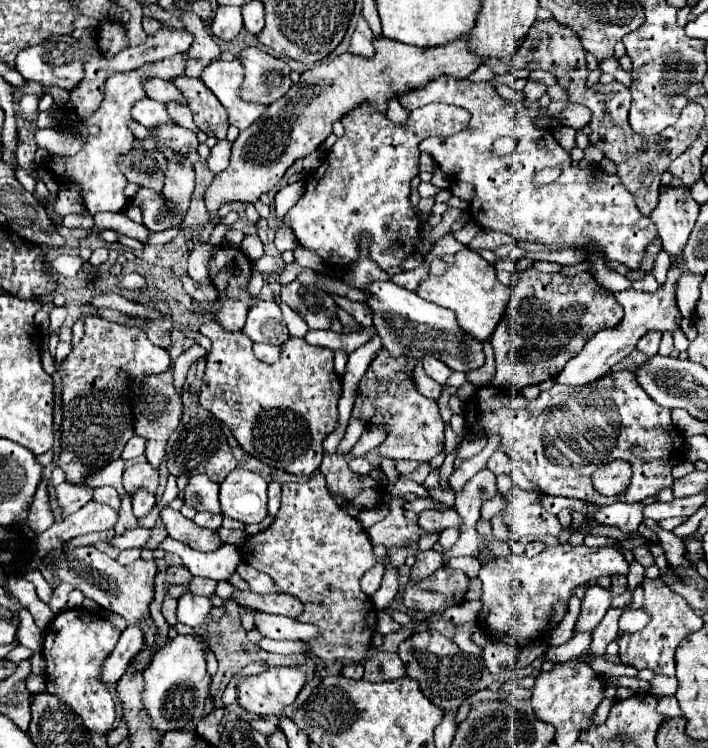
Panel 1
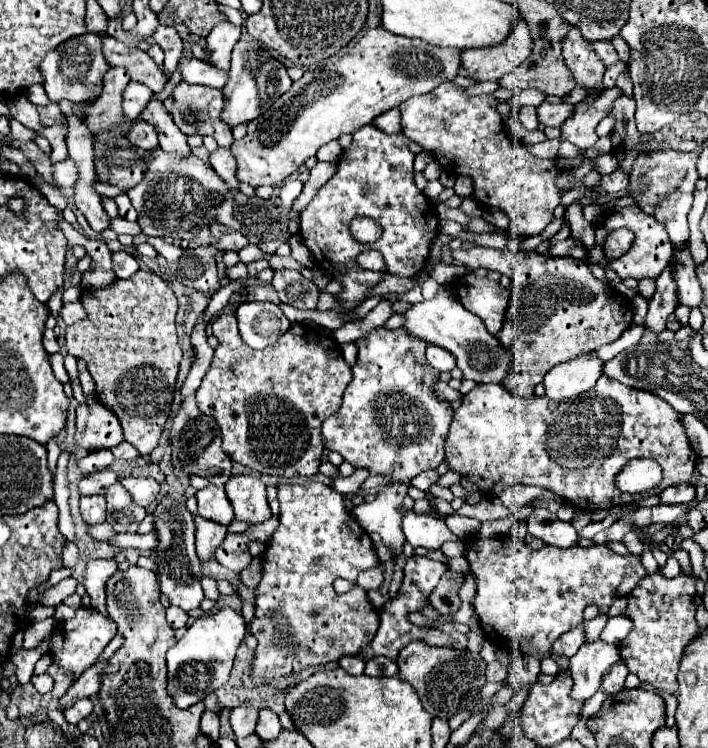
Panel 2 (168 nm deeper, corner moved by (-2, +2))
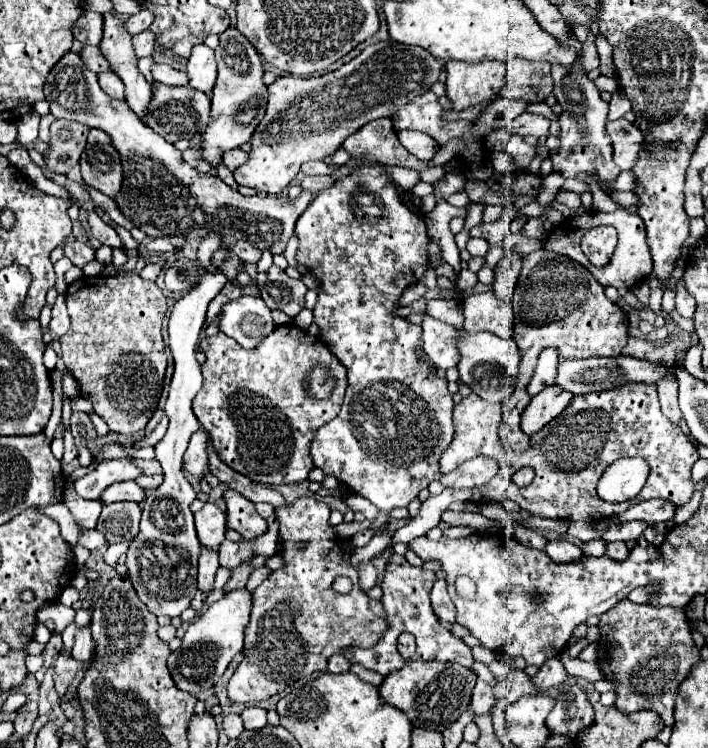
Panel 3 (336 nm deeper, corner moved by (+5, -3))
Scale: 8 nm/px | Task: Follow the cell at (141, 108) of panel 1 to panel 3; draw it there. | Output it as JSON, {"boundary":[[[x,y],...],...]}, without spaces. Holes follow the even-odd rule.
{"boundary":[[[109,71],[99,73],[99,83],[107,95],[111,95],[113,99],[125,101],[125,85],[121,83],[121,79],[115,73],[109,73]]]}

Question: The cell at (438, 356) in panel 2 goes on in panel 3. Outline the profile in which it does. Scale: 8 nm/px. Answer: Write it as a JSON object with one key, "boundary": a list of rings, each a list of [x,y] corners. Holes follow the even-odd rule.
{"boundary":[[[419,313],[423,317],[423,351],[427,353],[429,361],[437,369],[451,369],[457,365],[457,349],[453,347],[453,327],[433,319],[427,313]]]}

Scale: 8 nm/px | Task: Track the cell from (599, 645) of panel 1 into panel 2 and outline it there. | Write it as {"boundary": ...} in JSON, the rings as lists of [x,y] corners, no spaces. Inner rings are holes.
{"boundary":[[[596,640],[592,644],[582,644],[576,656],[570,658],[570,674],[574,678],[572,698],[580,702],[592,698],[600,688],[604,674],[618,660],[620,654],[614,644],[606,644],[602,640]]]}

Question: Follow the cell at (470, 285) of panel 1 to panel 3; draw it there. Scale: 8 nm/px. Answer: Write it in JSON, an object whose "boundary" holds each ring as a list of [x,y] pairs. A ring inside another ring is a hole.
{"boundary":[[[493,291],[469,295],[463,301],[463,317],[467,331],[489,331],[503,339],[513,339],[511,307],[497,299]]]}

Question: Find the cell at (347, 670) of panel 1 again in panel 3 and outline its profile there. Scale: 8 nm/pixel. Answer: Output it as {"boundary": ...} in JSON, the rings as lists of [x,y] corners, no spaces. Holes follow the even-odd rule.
{"boundary":[[[339,653],[329,659],[329,667],[327,667],[329,673],[347,673],[349,669],[351,669],[351,663],[345,659],[345,655]]]}

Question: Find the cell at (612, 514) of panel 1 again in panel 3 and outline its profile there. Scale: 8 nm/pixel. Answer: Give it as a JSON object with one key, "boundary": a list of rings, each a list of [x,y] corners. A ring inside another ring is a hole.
{"boundary":[[[617,541],[617,543],[609,543],[607,545],[607,553],[605,555],[611,557],[611,559],[615,559],[615,561],[625,561],[627,555],[629,555],[629,549],[627,549],[625,543]]]}

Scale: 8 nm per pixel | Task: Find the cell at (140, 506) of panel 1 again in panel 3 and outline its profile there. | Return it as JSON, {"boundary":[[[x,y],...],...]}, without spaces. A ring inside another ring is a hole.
{"boundary":[[[125,481],[125,483],[115,483],[109,489],[105,489],[101,495],[101,503],[113,503],[113,501],[141,503],[143,497],[145,497],[145,491],[135,481]]]}

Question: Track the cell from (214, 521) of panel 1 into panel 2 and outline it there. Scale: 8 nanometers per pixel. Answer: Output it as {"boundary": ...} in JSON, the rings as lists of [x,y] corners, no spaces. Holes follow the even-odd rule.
{"boundary":[[[196,516],[196,550],[198,556],[206,562],[212,560],[212,554],[216,552],[216,548],[220,546],[220,542],[226,538],[226,526],[216,524],[216,522],[208,522],[200,516]]]}

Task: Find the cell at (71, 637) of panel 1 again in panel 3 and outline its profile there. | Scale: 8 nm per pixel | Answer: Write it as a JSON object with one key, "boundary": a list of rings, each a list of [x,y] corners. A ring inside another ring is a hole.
{"boundary":[[[85,625],[85,627],[79,627],[77,633],[75,633],[75,645],[73,645],[73,659],[77,661],[89,661],[93,657],[93,651],[95,651],[95,641],[91,637],[91,627]]]}

